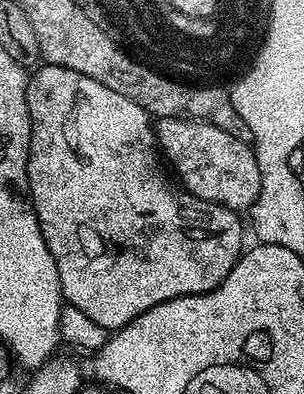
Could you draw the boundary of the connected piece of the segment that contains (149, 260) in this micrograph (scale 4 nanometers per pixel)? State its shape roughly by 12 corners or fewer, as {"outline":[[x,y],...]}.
{"outline":[[29,77],[28,192],[65,303],[115,332],[205,294],[241,215],[164,175],[153,119]]}

